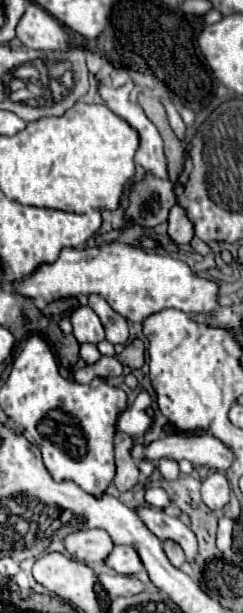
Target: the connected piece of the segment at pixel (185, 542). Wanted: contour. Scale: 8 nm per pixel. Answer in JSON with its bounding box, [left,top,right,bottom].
[135,506,197,562]

